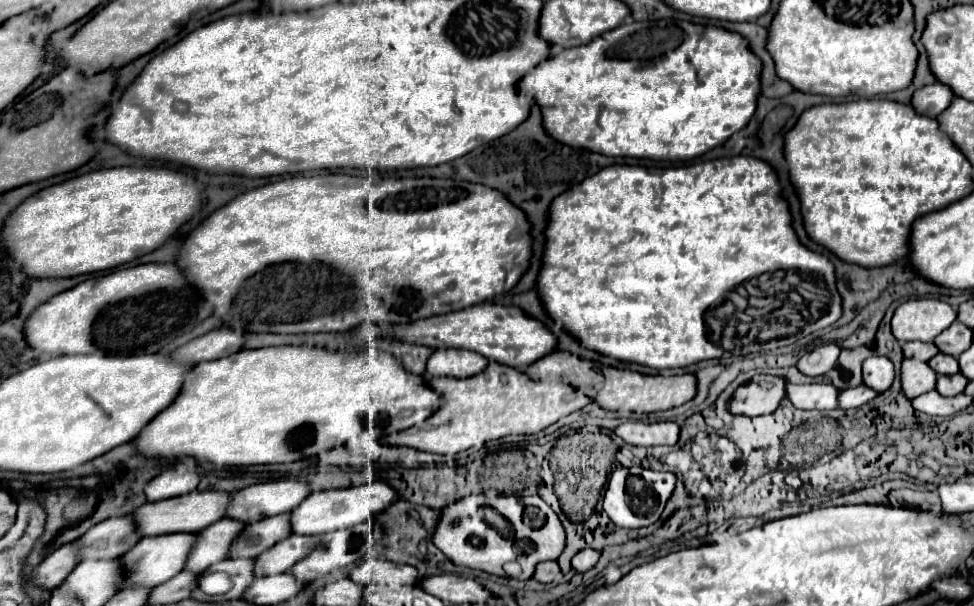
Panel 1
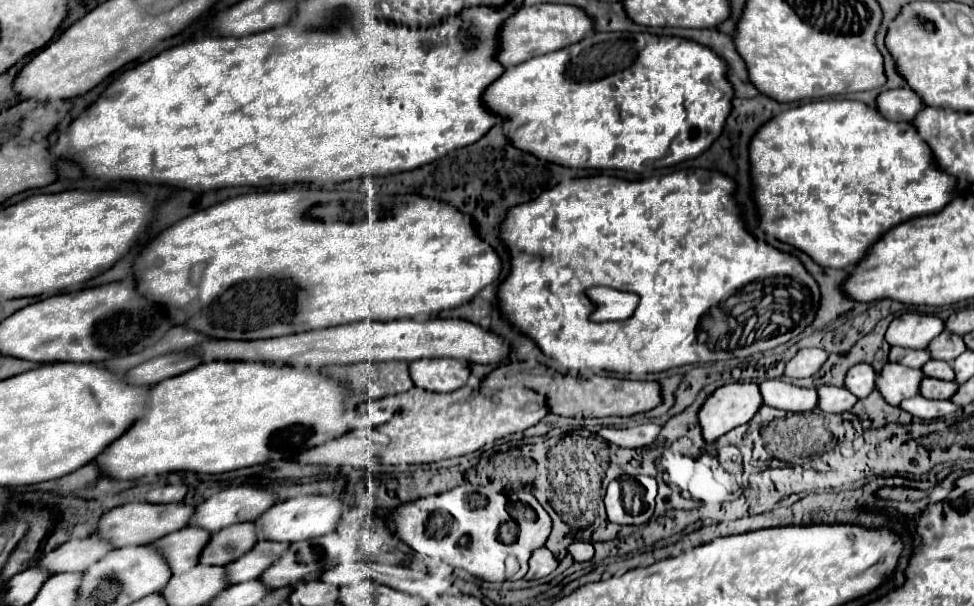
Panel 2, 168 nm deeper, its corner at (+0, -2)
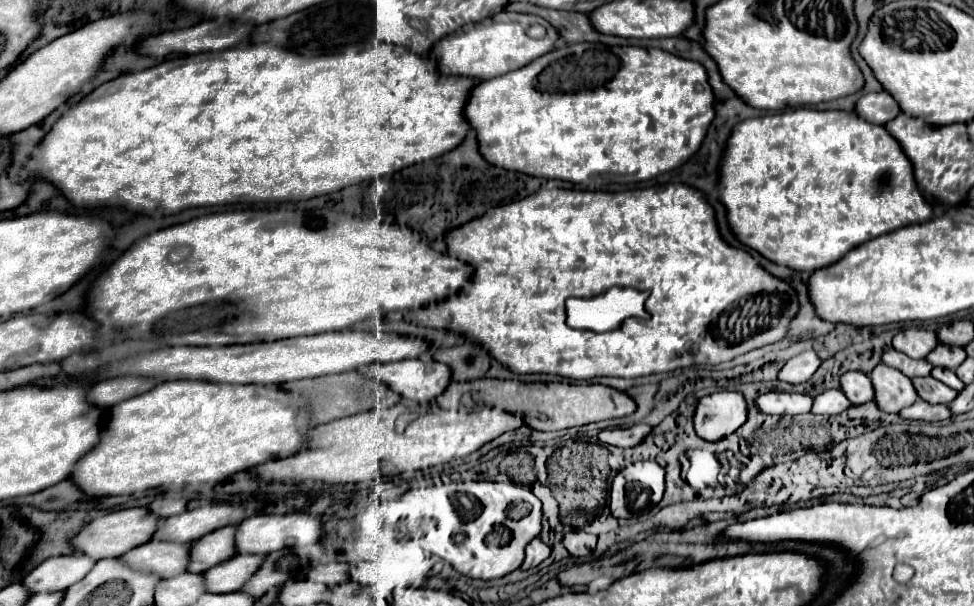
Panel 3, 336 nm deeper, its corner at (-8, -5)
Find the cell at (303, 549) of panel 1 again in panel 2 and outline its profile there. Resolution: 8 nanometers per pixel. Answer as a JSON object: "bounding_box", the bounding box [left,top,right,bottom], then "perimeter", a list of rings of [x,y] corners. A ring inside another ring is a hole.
{"bounding_box":[225,542,289,584],"perimeter":[[[257,542],[247,554],[225,566],[227,582],[241,584],[259,578],[261,572],[267,570],[283,550],[287,550],[287,546],[289,544],[279,544],[279,542]]]}

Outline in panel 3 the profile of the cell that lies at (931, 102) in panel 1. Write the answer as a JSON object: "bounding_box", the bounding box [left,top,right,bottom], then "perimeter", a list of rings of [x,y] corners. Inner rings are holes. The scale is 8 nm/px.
{"bounding_box":[855,91,901,125],"perimeter":[[[881,91],[863,95],[855,105],[855,113],[859,113],[859,117],[865,117],[865,121],[873,121],[875,125],[885,125],[885,121],[895,119],[901,109],[891,93]]]}

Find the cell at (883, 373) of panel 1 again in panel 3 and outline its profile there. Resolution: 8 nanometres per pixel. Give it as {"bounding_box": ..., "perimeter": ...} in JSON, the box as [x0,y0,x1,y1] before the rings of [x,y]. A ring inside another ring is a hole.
{"bounding_box":[841,371,875,405],"perimeter":[[[849,371],[841,377],[841,391],[853,405],[873,401],[875,391],[871,389],[871,377],[863,371]]]}

